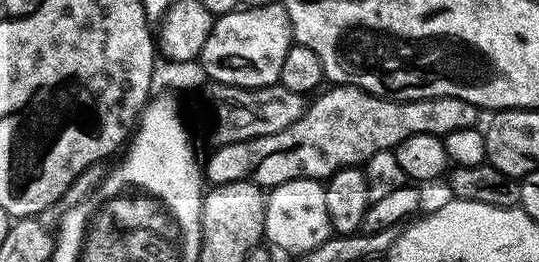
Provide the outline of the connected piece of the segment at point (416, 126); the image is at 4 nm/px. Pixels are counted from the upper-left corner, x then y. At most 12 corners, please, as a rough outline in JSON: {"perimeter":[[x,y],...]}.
{"perimeter":[[333,86],[294,125],[221,143],[209,184],[327,180],[414,133],[477,126],[458,97]]}

